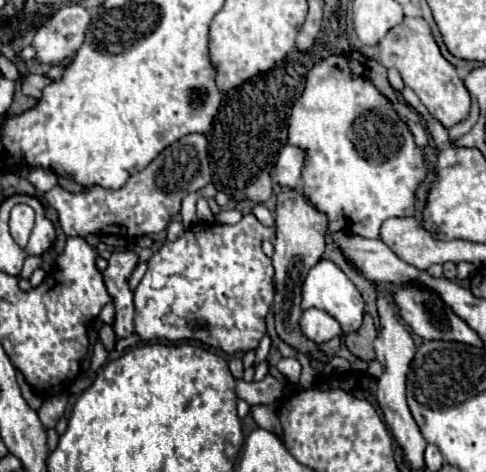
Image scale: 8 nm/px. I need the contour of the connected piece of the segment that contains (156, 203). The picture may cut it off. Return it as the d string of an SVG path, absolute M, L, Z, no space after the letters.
M188 134L164 148L144 170L132 174L126 186L118 190L90 186L86 192L68 192L56 184L46 192L46 202L56 208L60 226L68 236L88 234L116 234L126 238L138 238L144 234L162 232L168 220L180 212L180 202L186 194L202 190L210 182L208 164L208 140L204 134Z

